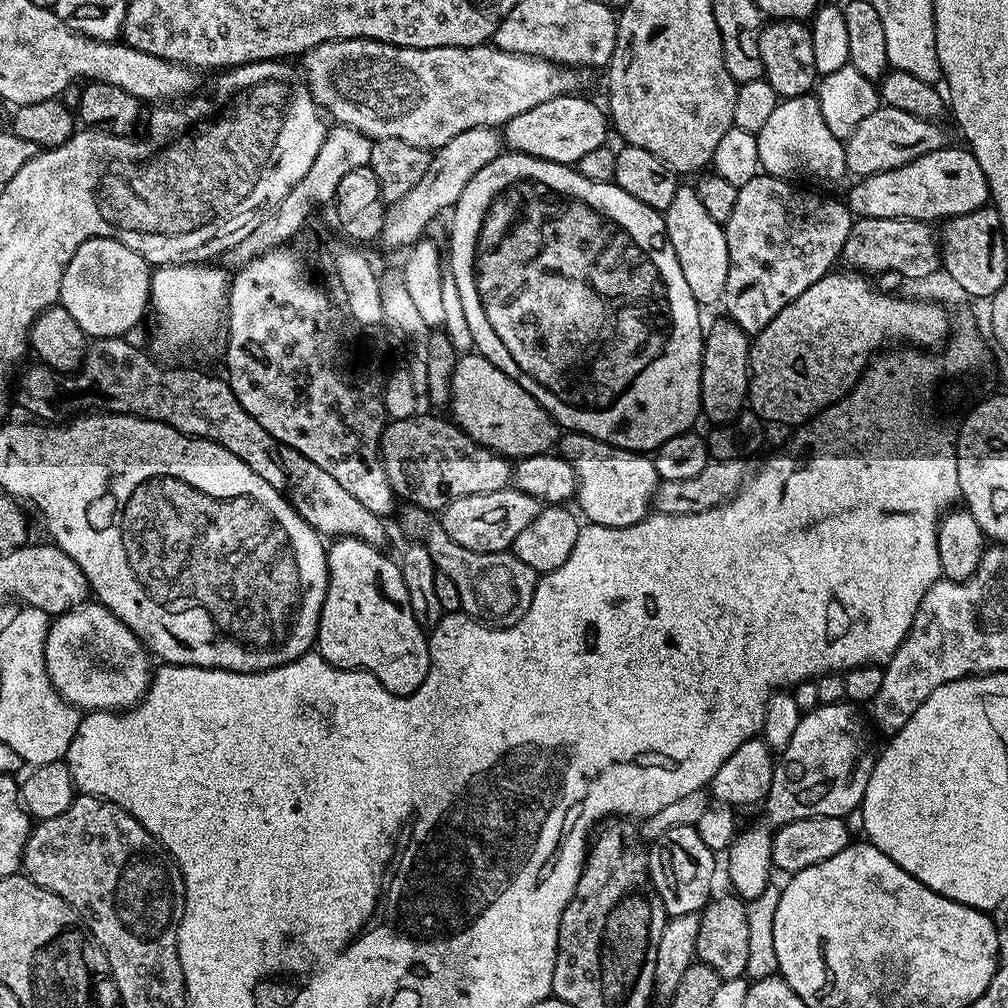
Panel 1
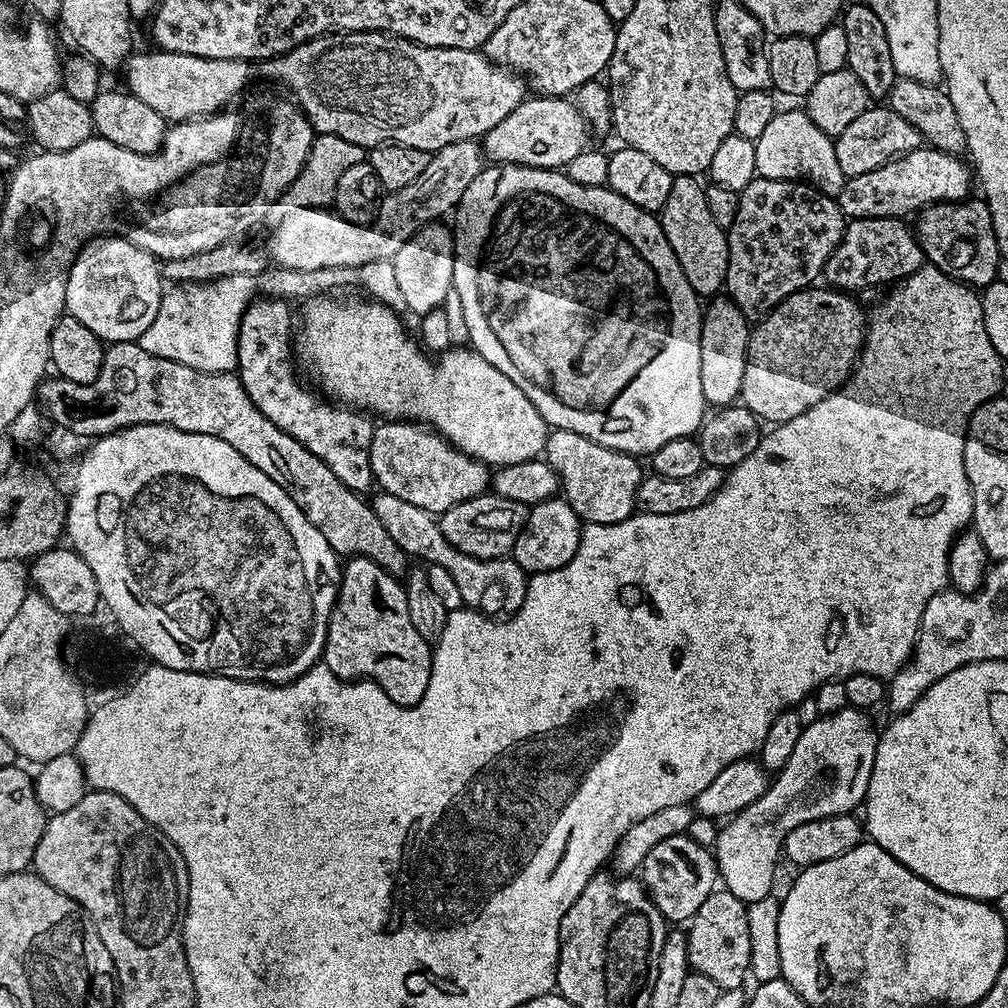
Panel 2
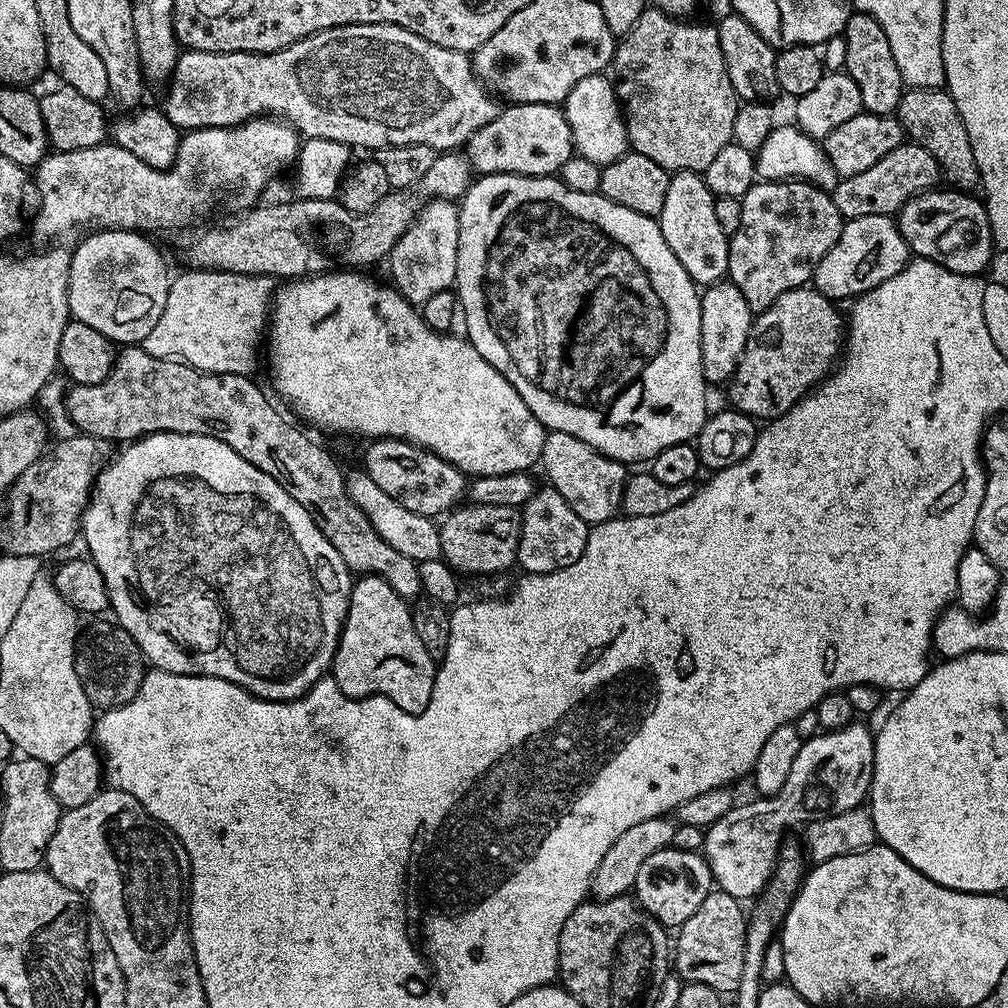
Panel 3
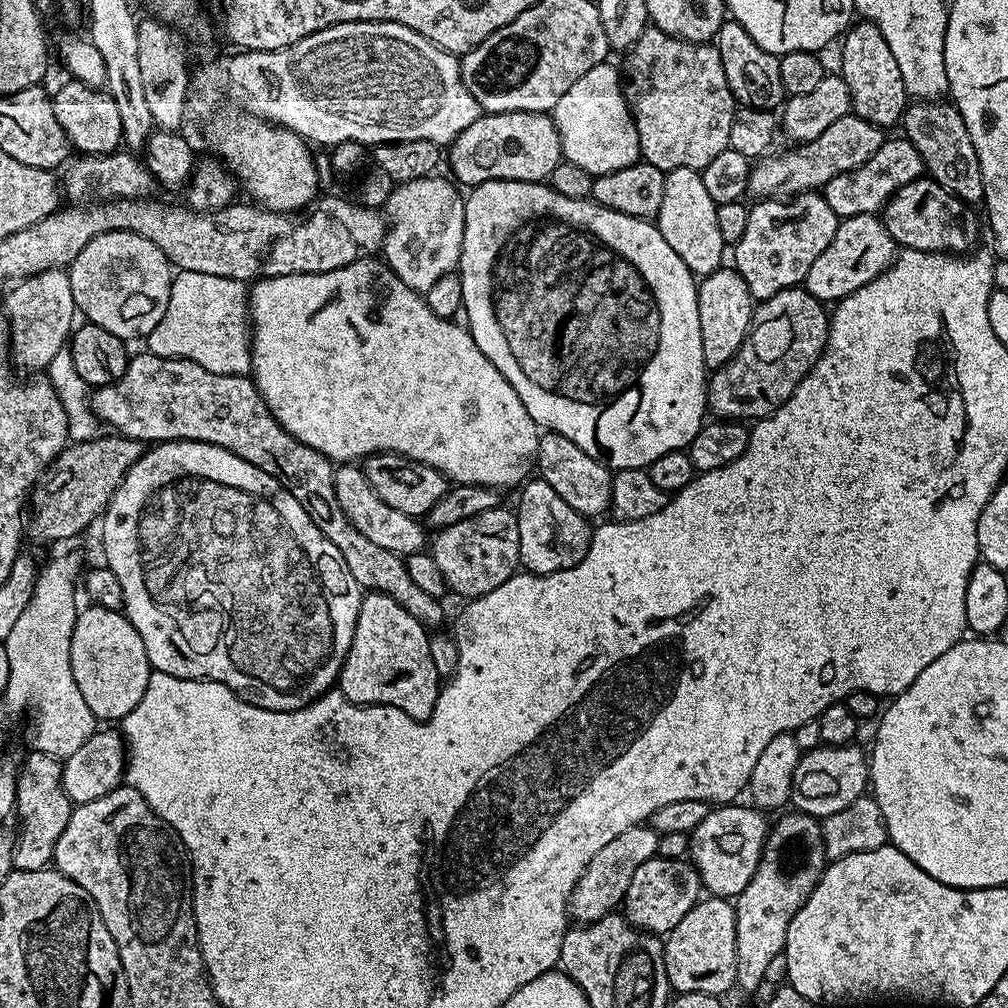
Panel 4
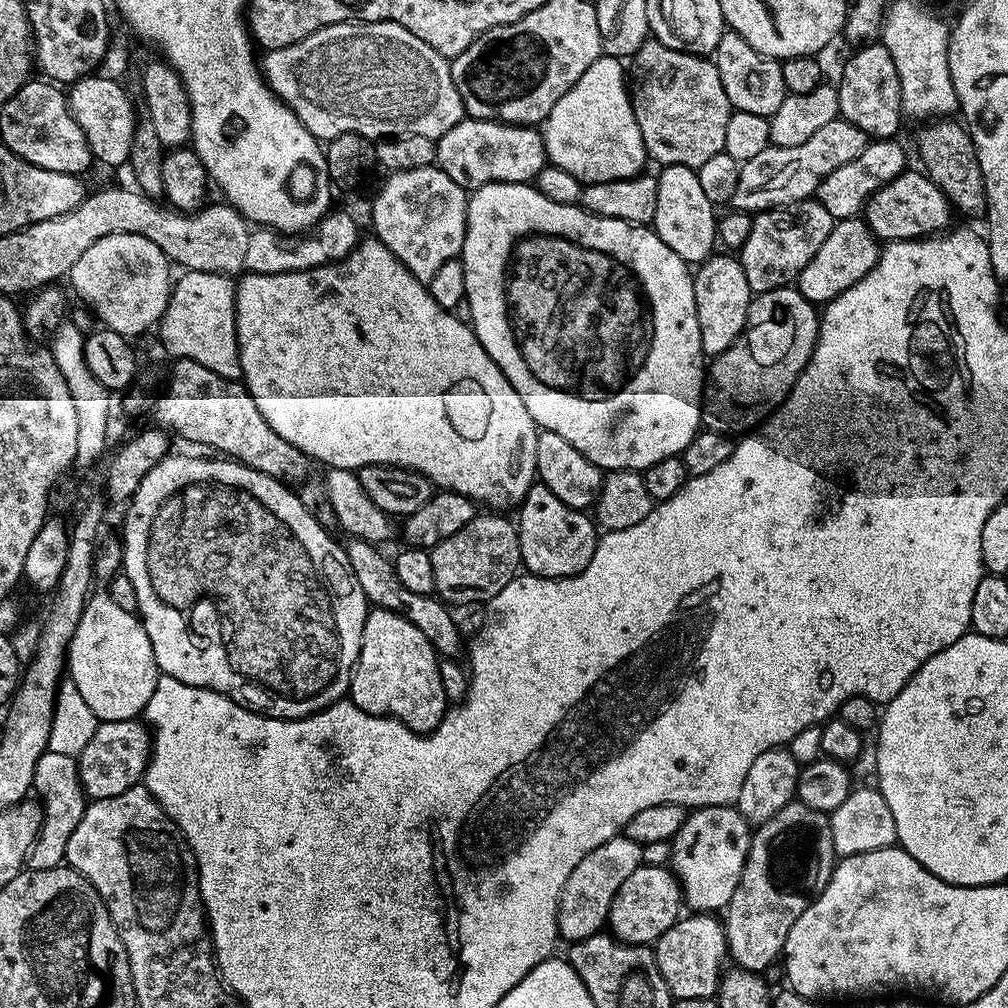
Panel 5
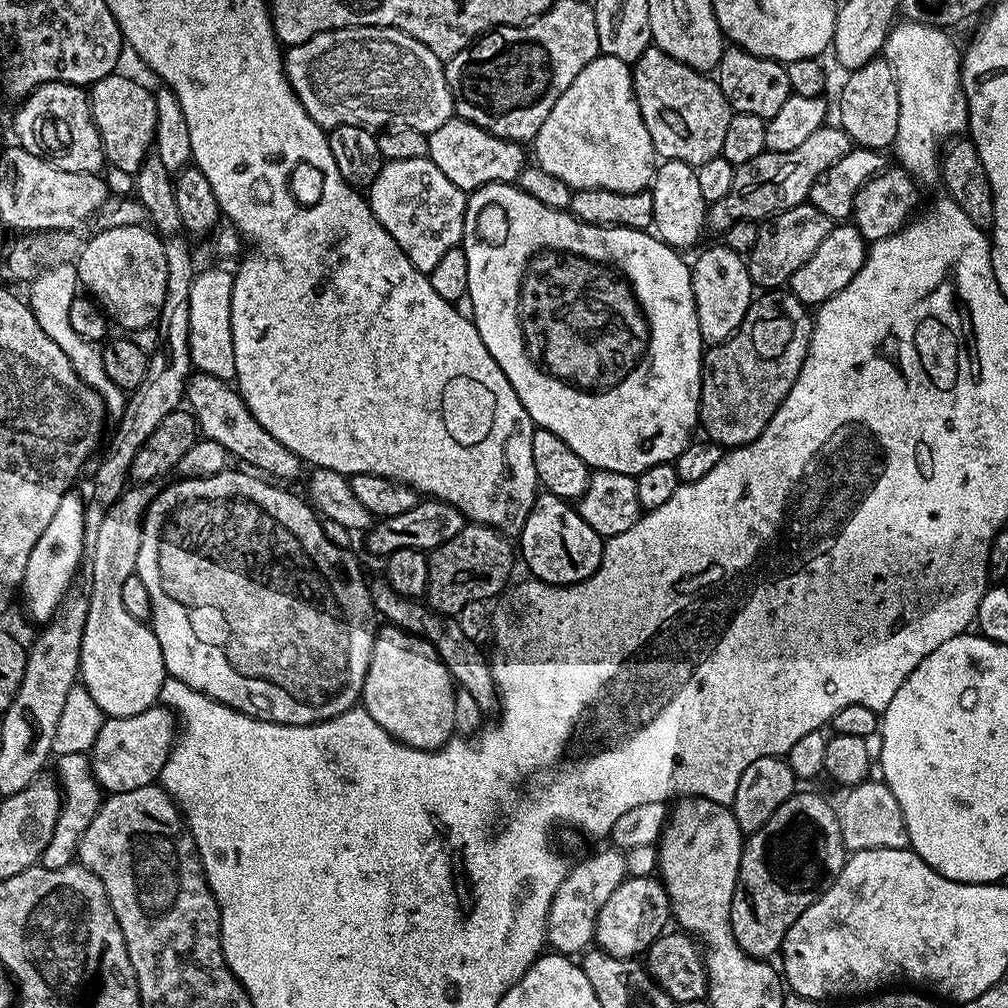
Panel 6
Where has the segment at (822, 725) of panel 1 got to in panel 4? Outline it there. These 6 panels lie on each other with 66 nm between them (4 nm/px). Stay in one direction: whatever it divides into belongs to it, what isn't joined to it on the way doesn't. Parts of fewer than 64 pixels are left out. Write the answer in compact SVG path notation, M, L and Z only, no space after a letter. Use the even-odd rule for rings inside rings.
M855 743L821 746L812 748L801 755L794 770L791 807L808 816L823 818L846 810L850 802L865 795L870 784L870 760ZM740 802L713 807L690 834L690 862L700 876L701 885L713 896L739 896L750 878L754 878L754 870L758 870L770 820L761 809L747 807L743 808Z

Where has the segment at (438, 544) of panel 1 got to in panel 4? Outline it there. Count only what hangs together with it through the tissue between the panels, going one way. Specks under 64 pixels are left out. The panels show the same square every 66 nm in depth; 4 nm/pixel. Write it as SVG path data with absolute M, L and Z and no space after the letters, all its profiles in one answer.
M341 463L335 469L335 473L334 490L338 498L338 506L342 506L342 514L346 514L346 518L352 523L354 530L359 530L369 542L374 542L374 546L382 546L382 550L405 558L425 547L425 525L417 517L402 514L402 510L394 510L394 506L382 502L382 498L378 498L378 494L374 490L374 486L370 486L363 467L359 463Z

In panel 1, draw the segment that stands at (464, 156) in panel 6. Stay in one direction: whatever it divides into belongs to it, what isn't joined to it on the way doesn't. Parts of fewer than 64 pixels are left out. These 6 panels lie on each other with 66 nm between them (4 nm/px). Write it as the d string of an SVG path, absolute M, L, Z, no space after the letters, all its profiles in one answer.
M569 94L550 98L550 102L542 102L542 106L534 106L534 110L518 114L518 118L510 118L510 122L503 125L502 140L511 151L575 166L582 154L598 150L598 146L606 143L608 132L610 136L610 120L601 105L599 108L584 94Z

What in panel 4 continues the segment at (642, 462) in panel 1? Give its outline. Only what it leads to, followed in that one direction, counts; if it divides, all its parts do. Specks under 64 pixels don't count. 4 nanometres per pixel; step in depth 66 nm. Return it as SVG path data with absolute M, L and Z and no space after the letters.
M545 431L538 442L535 467L539 479L550 482L553 490L585 518L600 516L603 512L605 515L611 509L613 469L601 460L590 458L590 454L586 454L586 450L579 446L574 446L570 438L562 438L562 434L557 432Z

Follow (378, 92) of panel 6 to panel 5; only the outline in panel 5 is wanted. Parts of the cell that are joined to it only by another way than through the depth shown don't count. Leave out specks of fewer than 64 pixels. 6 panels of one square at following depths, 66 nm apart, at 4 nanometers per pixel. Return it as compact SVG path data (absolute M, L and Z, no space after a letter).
M389 20L326 26L310 38L302 38L302 42L263 55L262 71L268 87L321 142L344 134L362 135L373 142L385 136L422 134L437 141L466 116L458 86L454 86L449 57L438 54L434 46L426 46L422 38L414 38L410 30Z

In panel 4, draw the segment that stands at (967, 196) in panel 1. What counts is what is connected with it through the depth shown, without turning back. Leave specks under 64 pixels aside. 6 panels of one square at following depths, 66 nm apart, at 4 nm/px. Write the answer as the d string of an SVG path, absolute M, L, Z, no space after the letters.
M896 134L893 140L892 137L884 140L874 158L862 162L862 166L846 174L838 174L838 178L830 178L830 182L824 184L822 195L826 198L830 210L834 210L834 214L841 218L876 214L884 209L892 195L902 190L902 186L921 179L924 175L924 163L918 150L914 150L912 143L904 139L903 135Z

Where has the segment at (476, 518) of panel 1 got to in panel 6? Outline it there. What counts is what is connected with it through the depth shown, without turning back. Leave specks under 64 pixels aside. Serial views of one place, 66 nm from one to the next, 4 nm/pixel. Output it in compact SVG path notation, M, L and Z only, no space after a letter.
M468 522L458 534L454 534L454 538L450 538L450 542L442 542L442 546L435 548L428 556L428 607L445 614L460 614L471 600L499 597L513 579L514 544L504 536L507 535L503 531L488 524Z

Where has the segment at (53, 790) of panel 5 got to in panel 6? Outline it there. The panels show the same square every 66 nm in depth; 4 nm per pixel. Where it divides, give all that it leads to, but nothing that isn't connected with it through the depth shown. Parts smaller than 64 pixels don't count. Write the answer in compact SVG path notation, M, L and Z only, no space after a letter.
M85 753L62 754L55 757L54 764L55 762L54 776L62 793L62 803L57 824L54 826L53 837L50 838L49 845L39 858L39 863L50 870L65 868L77 859L76 847L80 841L80 835L86 830L86 826L90 826L94 814L102 803L100 783L94 778L91 759Z

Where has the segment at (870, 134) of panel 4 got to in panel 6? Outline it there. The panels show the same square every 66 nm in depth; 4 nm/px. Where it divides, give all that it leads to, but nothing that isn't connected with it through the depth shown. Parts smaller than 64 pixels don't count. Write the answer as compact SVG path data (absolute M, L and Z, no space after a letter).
M825 126L814 130L802 146L785 152L764 151L758 158L750 158L750 162L739 165L734 174L734 182L730 185L730 194L707 209L706 224L716 234L723 234L734 222L755 220L763 222L770 216L790 210L794 206L805 203L814 186L814 182L838 158L846 158L846 154L854 147L852 139L839 126Z

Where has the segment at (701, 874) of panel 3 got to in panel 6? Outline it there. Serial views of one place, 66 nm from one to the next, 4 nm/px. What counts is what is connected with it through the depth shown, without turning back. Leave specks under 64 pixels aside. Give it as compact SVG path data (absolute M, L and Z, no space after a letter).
M655 875L628 876L618 890L610 894L606 906L602 906L598 914L595 943L601 952L618 958L636 958L647 953L648 947L664 935L672 919L672 903L663 880Z

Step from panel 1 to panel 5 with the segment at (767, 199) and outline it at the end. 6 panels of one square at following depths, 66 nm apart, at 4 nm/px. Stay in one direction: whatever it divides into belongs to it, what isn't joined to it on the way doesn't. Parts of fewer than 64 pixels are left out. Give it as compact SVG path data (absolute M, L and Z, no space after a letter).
M815 198L799 200L796 204L787 204L785 208L768 208L755 213L746 246L738 249L740 265L742 270L746 270L746 282L753 293L787 288L799 281L810 258L814 258L822 242L830 238L833 223L830 210L826 210L826 206L819 204Z

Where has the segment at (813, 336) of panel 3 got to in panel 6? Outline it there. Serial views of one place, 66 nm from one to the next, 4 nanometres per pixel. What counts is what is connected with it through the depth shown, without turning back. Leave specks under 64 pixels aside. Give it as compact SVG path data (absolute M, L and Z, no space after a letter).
M768 290L753 299L735 334L720 344L711 345L702 356L698 424L701 429L704 427L703 435L707 439L731 450L760 437L802 370L813 327L814 316L809 305L801 302L791 290Z

